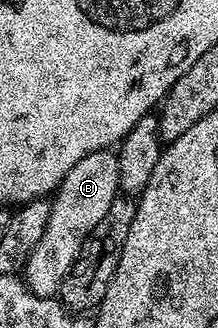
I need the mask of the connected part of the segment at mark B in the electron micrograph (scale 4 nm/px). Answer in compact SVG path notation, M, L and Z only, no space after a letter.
M111 150L85 154L85 158L81 158L81 162L77 162L77 166L69 170L69 174L65 174L53 193L45 234L41 234L41 242L33 246L33 254L29 254L21 273L28 290L38 296L54 297L58 293L61 282L75 265L75 259L79 256L89 230L93 230L93 226L101 222L101 217L120 192L117 155Z

